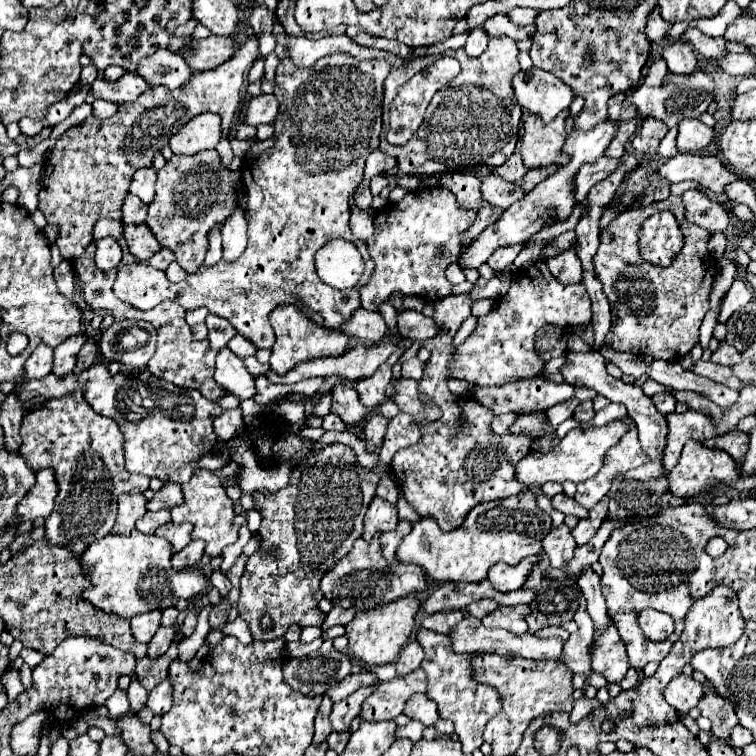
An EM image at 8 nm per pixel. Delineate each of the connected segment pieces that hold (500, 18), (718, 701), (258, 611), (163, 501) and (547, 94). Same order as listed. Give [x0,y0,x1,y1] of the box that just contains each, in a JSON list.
[[482,14,536,40],[698,688,738,740],[238,444,378,638],[146,482,184,510],[514,68,574,124]]

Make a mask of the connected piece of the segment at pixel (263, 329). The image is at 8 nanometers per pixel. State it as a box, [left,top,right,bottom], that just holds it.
[114,50,390,349]

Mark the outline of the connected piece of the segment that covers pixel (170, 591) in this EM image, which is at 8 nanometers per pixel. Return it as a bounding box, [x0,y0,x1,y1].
[80,530,208,618]

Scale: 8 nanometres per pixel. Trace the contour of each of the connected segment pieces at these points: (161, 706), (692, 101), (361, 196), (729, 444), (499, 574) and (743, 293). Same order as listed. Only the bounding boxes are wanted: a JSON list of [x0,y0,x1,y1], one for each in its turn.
[[146,680,172,716],[626,58,714,128],[355,187,376,216],[704,432,750,460],[488,556,536,592],[718,278,754,322]]

